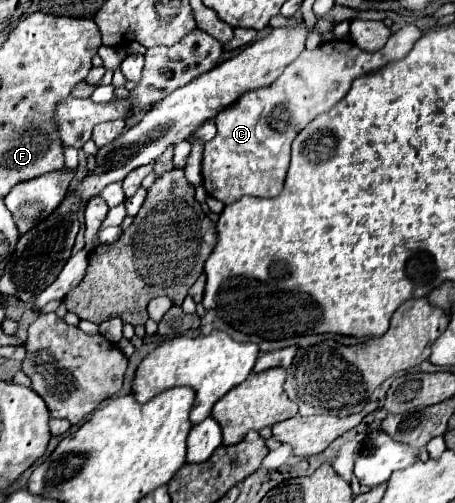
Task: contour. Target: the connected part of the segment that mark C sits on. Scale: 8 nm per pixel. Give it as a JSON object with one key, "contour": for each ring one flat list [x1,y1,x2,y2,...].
{"contour":[[404,26,394,32,386,46,378,52,364,52,350,40,324,42,318,48,304,50,268,88,246,92,216,116,218,134,204,146,202,182,208,196,232,204,250,194,258,198,274,198,282,192,290,162,290,144,298,132,310,124,318,114,328,112,338,100,346,96,352,80,380,70,388,62,404,58,422,30]]}

